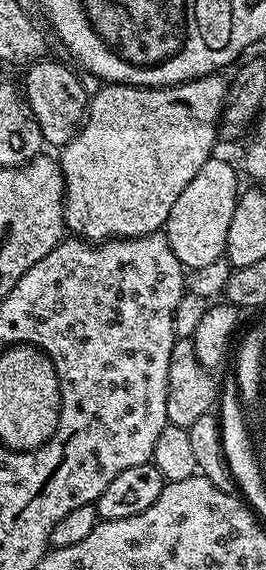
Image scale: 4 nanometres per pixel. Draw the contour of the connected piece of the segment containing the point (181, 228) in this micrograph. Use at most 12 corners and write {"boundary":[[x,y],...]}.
{"boundary":[[224,160],[194,174],[162,235],[186,270],[224,256],[242,183]]}

